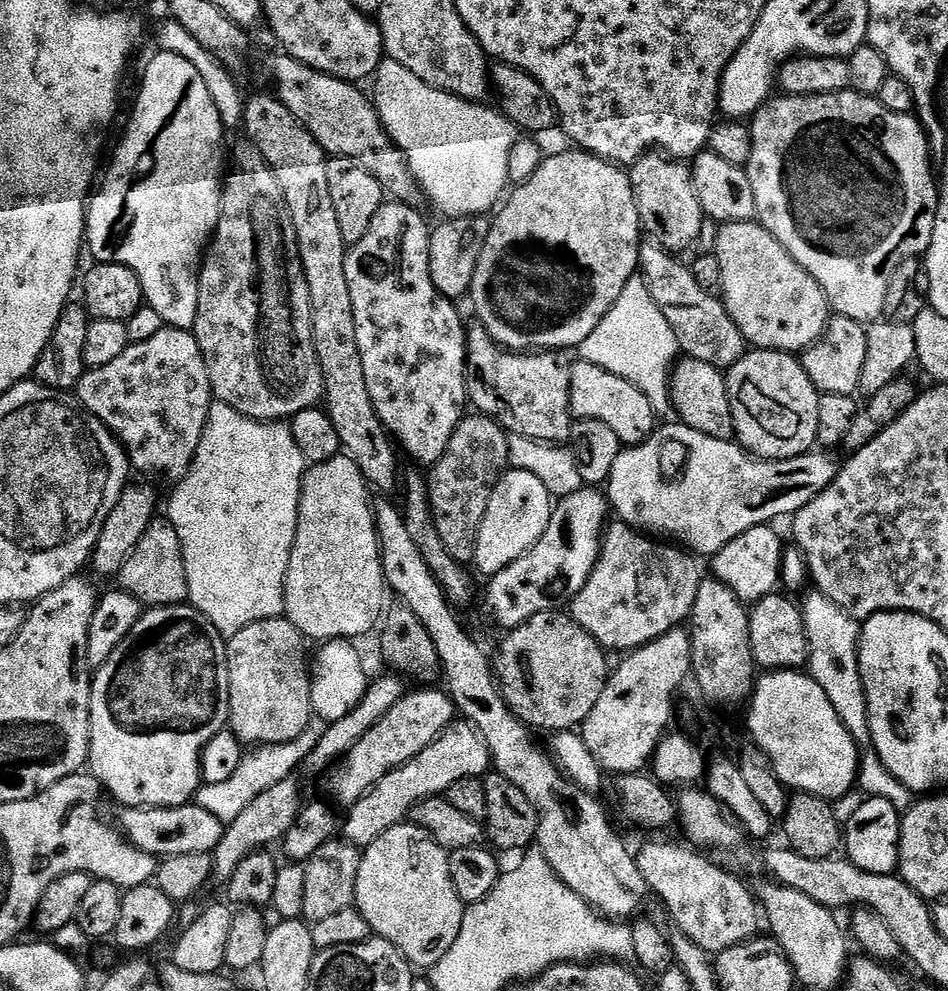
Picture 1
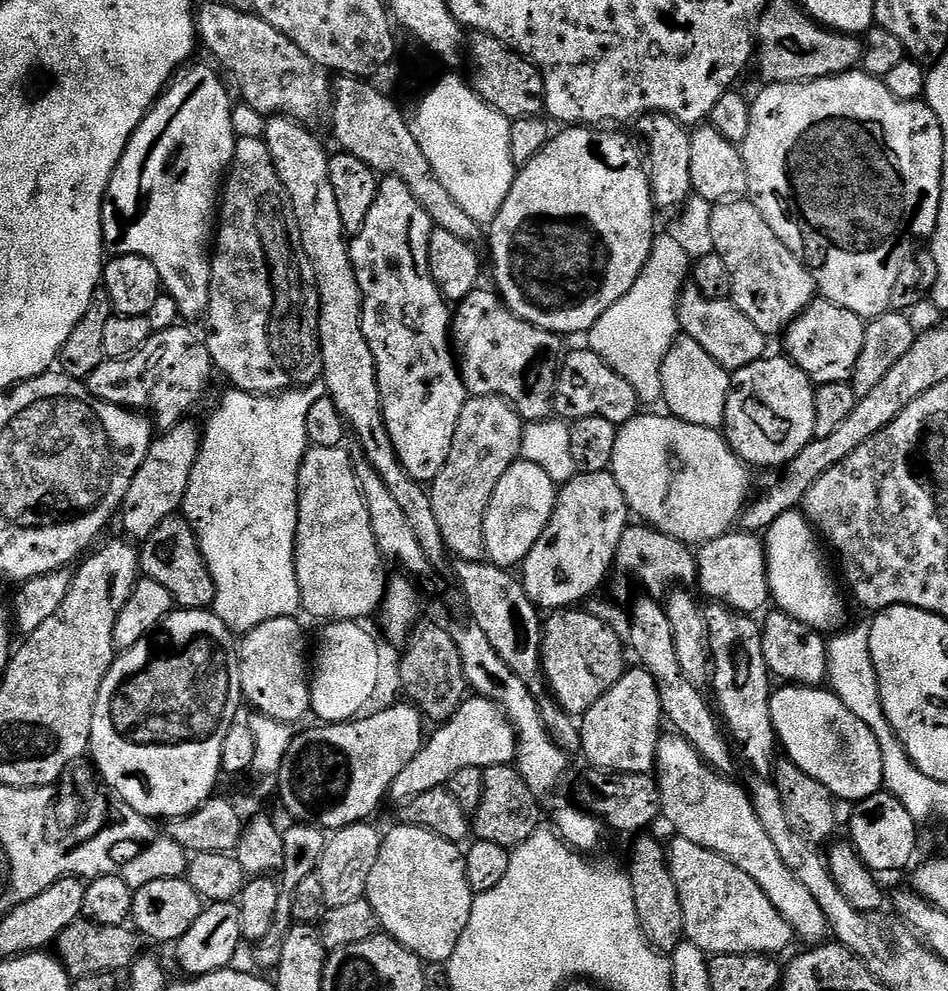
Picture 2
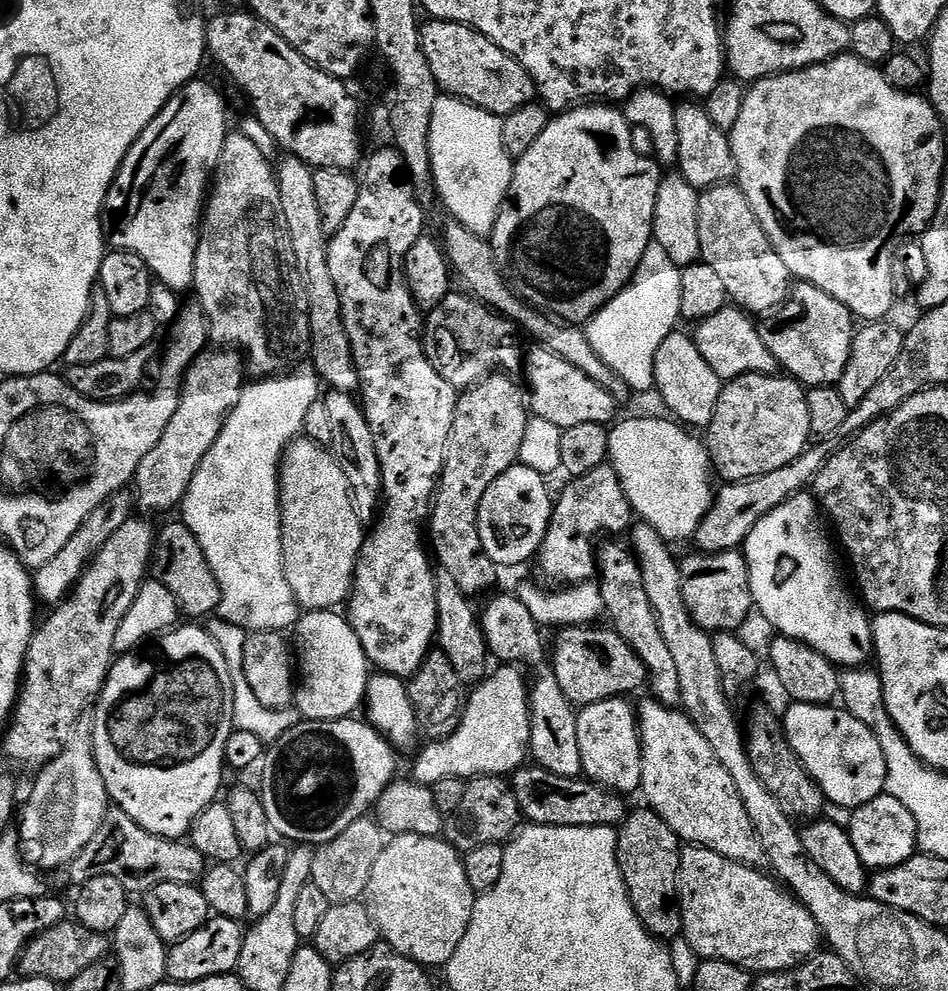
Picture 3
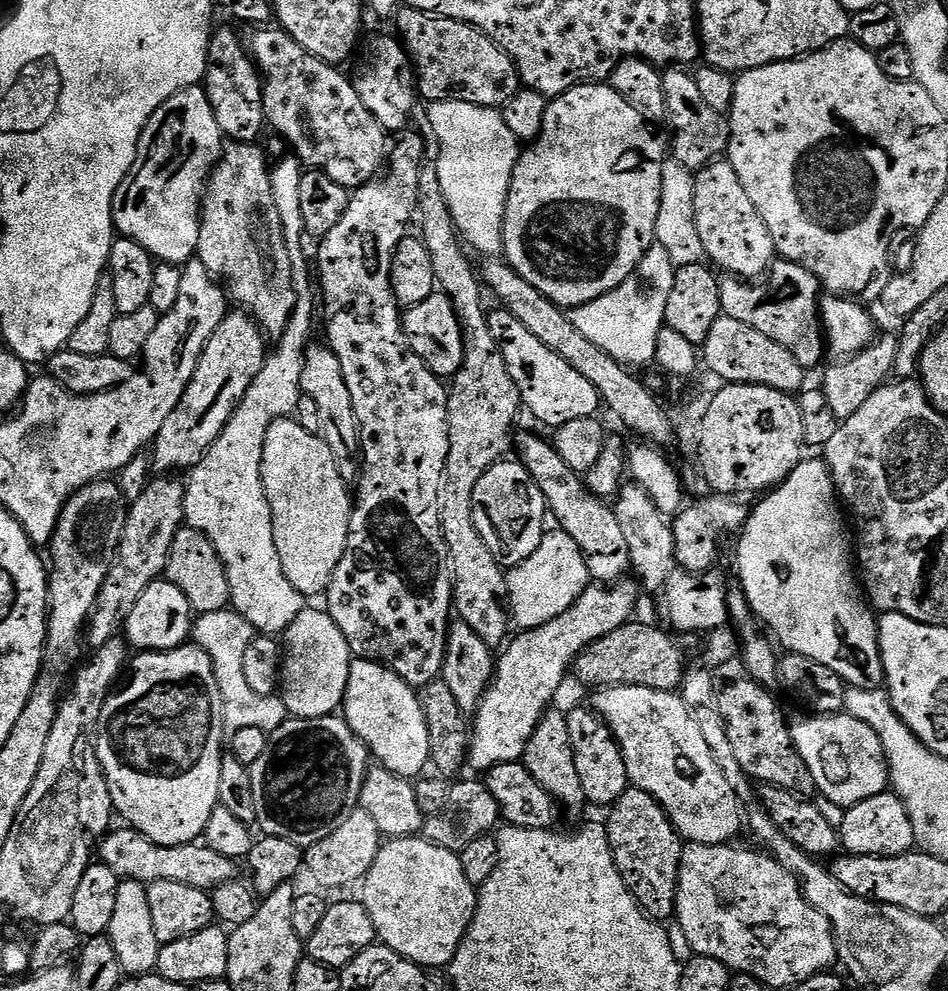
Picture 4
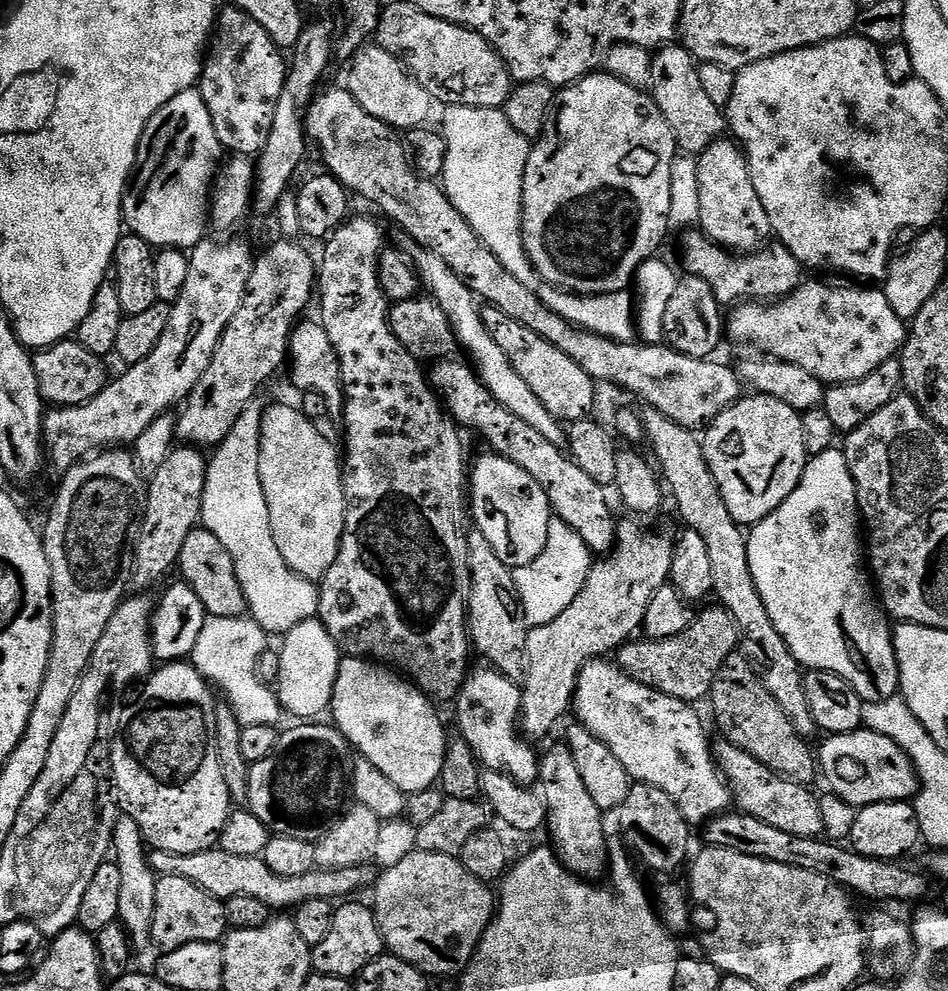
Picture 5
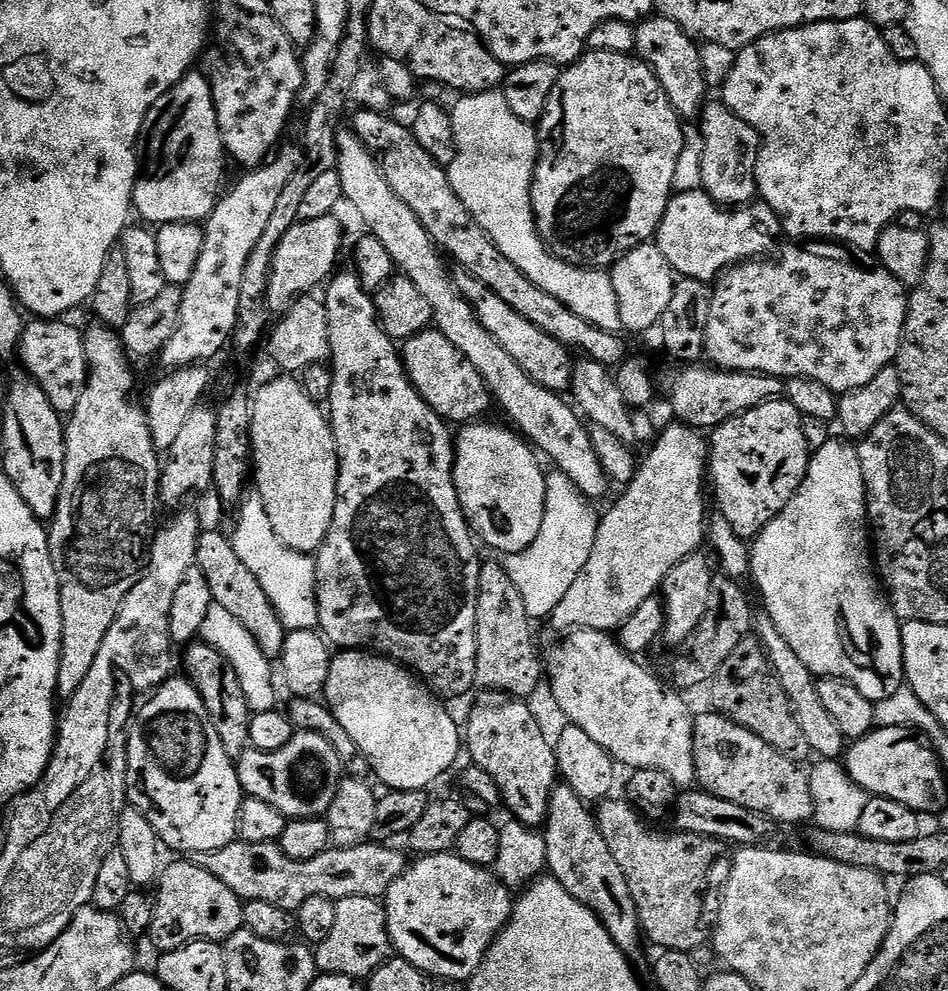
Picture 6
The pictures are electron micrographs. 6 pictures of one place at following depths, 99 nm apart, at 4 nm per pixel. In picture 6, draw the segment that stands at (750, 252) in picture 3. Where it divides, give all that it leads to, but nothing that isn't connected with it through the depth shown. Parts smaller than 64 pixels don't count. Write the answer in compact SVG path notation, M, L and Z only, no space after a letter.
M723 102L705 103L700 109L698 127L702 134L702 182L700 188L715 204L733 210L757 199L756 167L760 136L742 122Z

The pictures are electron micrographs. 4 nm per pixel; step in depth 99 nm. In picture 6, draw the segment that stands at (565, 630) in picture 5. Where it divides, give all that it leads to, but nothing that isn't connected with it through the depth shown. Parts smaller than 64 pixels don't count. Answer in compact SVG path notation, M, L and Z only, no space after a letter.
M672 422L672 425L657 438L656 445L648 452L648 457L645 460L643 457L639 461L634 479L627 481L625 488L628 489L617 498L616 505L605 516L603 513L599 517L600 525L598 526L598 534L594 538L594 550L590 550L590 558L586 558L586 566L582 570L582 574L578 574L578 578L574 578L574 586L570 586L566 598L562 598L562 602L558 602L558 606L552 612L550 624L553 624L556 628L564 628L563 630L589 628L590 630L598 630L609 634L615 633L626 622L626 618L630 618L630 614L634 614L634 610L638 610L638 606L642 606L642 602L653 599L661 591L666 574L670 574L670 570L674 570L674 566L678 566L678 562L682 562L682 558L695 556L703 549L700 547L705 547L704 484L706 488L706 473L710 468L710 444L705 437L703 440L700 436L703 435L697 429L690 428L687 424Z

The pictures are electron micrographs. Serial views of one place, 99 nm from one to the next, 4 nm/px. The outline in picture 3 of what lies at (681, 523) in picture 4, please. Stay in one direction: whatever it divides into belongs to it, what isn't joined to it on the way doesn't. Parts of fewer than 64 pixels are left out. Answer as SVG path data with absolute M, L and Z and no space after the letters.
M816 442L804 449L804 452L794 462L782 466L778 470L770 470L770 474L755 476L749 480L734 480L724 482L715 489L714 499L708 513L702 518L694 537L701 553L706 552L730 552L739 549L754 526L763 516L770 514L782 502L786 502L797 493L805 491L815 481L820 468L828 457L832 455L833 445L828 442Z

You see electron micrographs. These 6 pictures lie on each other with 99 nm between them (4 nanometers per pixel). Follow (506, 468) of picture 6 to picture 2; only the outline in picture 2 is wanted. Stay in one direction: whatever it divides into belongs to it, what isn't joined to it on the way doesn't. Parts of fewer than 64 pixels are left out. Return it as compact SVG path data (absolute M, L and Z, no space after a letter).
M523 458L512 464L510 470L502 474L498 486L494 486L494 494L484 515L485 557L496 567L505 570L515 569L527 558L550 522L557 491L557 485L552 483L540 466L534 466Z

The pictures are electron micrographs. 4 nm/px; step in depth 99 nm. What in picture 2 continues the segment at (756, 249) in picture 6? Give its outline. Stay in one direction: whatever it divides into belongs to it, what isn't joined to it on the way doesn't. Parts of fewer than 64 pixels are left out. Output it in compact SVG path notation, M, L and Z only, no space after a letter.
M823 298L813 299L783 333L783 351L787 359L797 364L812 379L813 385L851 381L858 354L862 354L865 323L864 317L834 302Z

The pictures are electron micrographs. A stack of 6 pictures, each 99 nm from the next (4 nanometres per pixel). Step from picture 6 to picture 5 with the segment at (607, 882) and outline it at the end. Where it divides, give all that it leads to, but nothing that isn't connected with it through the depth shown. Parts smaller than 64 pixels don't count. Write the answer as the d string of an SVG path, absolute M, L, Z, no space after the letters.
M560 742L560 744L550 745L545 752L541 751L538 759L540 762L538 788L544 802L544 823L549 840L547 843L567 872L573 872L581 878L600 878L596 876L602 875L603 872L605 875L610 864L610 843L608 844L608 836L604 833L604 820L600 817L603 816L602 810L594 803L594 798L590 798L582 778L578 775L574 754L570 754L567 743Z

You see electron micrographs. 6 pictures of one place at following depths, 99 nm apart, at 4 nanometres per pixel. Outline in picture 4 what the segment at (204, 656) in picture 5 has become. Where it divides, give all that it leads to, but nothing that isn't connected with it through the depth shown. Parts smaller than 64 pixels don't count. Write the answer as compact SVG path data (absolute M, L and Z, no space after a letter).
M226 607L222 610L199 613L194 620L191 639L202 650L206 650L206 654L210 654L210 662L214 662L214 674L218 678L218 690L222 690L225 729L235 730L254 726L255 728L263 728L265 732L272 734L275 733L275 728L283 726L284 720L289 719L289 714L288 708L279 695L263 696L255 692L250 686L250 682L246 682L246 650L250 650L250 644L256 640L257 635L255 626L249 620L242 618L242 614L238 614L231 607Z

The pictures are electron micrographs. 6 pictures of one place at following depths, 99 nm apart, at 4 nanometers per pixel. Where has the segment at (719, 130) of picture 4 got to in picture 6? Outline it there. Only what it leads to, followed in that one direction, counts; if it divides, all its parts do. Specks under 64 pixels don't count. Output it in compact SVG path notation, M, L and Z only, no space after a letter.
M653 14L647 20L641 20L635 25L636 50L635 55L643 60L646 66L658 78L670 106L682 118L699 117L700 109L706 103L704 95L710 92L706 78L702 74L702 58L697 41L686 35L682 26L670 18Z

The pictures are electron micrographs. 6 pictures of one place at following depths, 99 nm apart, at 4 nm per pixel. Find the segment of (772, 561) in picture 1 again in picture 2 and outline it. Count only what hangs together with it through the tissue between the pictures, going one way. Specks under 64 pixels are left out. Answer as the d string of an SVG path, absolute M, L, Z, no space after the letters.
M729 530L708 544L699 545L696 552L696 584L699 595L709 601L724 604L741 614L763 613L770 604L768 591L768 559L759 535L743 530Z

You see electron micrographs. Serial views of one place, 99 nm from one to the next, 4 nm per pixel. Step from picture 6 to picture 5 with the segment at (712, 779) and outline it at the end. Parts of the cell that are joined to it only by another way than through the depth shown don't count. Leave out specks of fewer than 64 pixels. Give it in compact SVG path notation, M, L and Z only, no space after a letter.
M721 738L712 744L712 758L717 768L724 773L735 807L739 811L762 822L770 822L770 826L778 826L778 830L786 830L786 834L802 838L820 838L825 835L820 801L817 793L811 792L813 789L809 785L800 784L788 776L770 770L770 766L758 762L758 758L732 744L727 738Z

